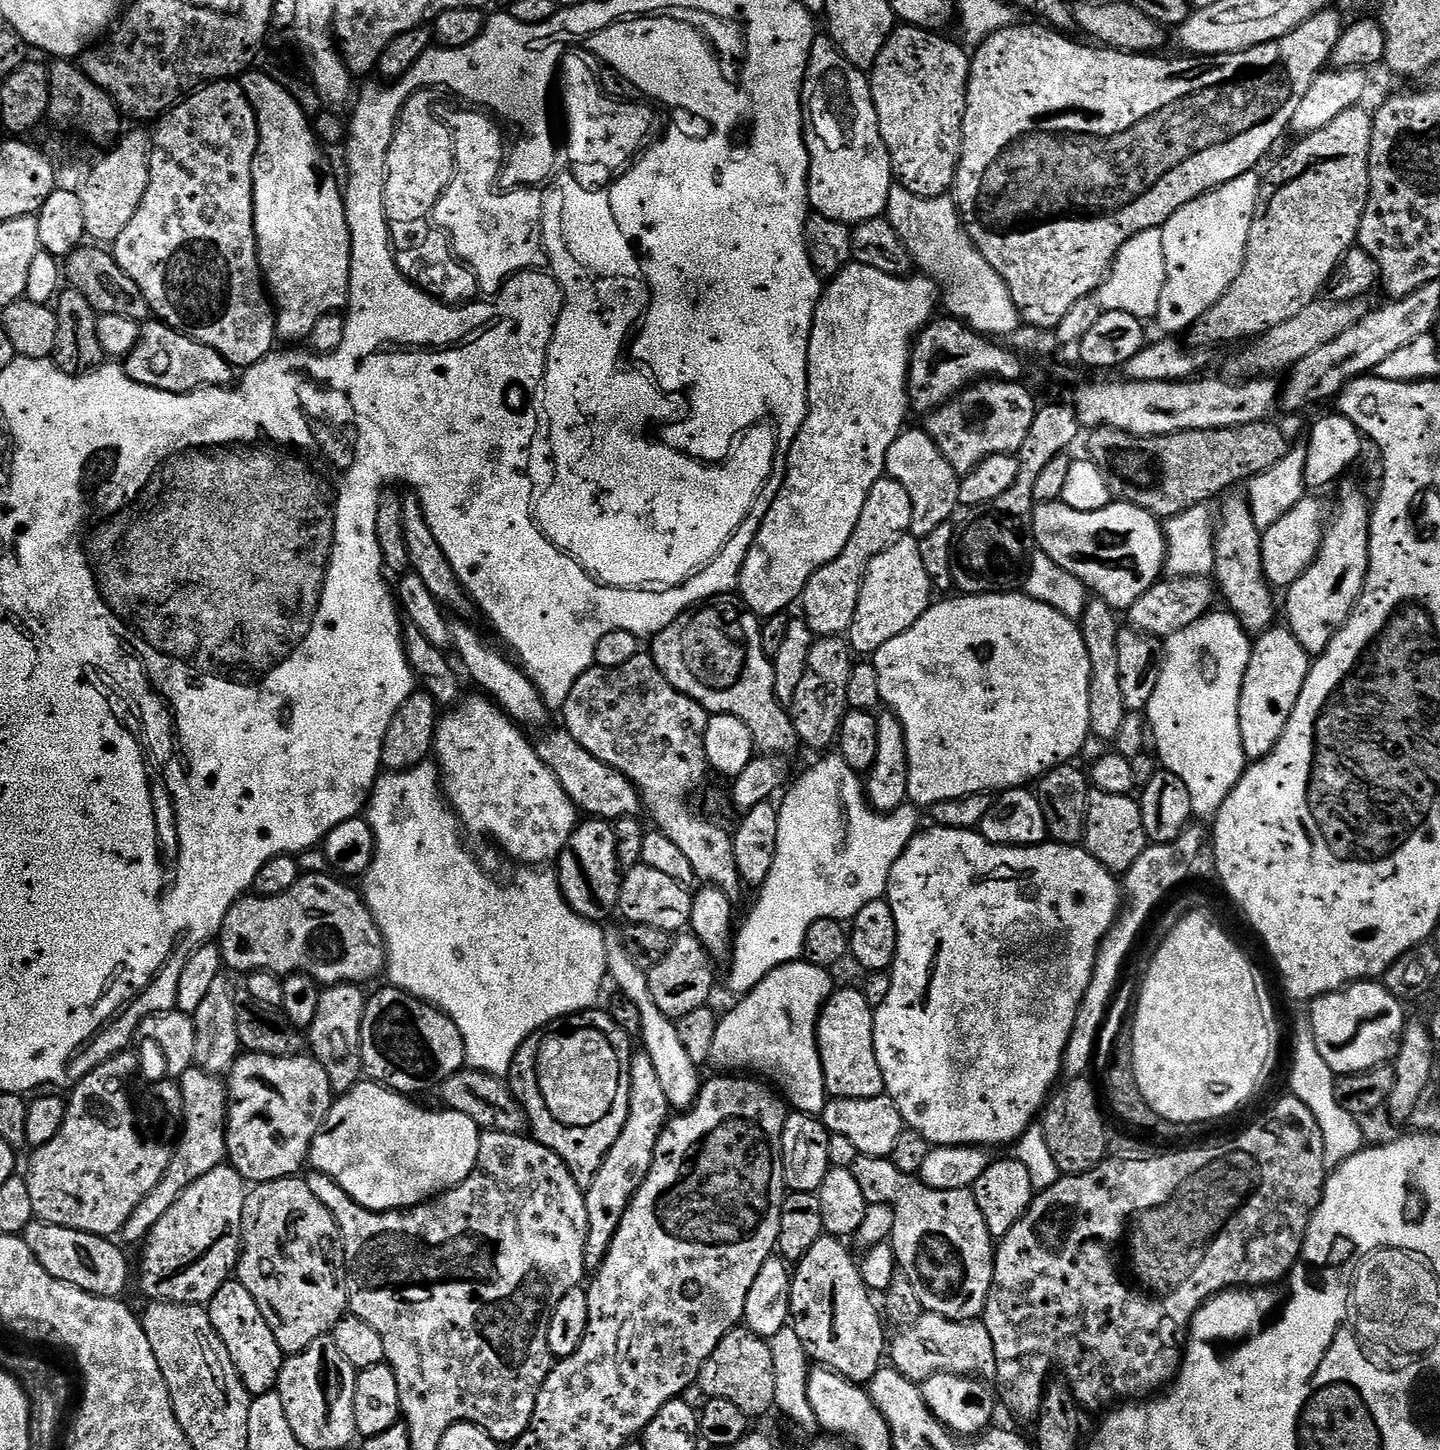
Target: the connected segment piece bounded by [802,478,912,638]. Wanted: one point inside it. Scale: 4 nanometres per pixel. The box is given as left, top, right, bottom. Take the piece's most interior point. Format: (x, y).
(830, 597)

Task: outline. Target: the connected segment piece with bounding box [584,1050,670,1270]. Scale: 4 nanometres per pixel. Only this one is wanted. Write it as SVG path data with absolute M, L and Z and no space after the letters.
M643 1050L633 1051L630 1062L630 1104L626 1126L622 1126L618 1142L610 1146L598 1174L594 1174L584 1194L588 1215L588 1244L584 1248L585 1269L599 1268L606 1258L610 1242L622 1222L622 1214L628 1209L634 1194L648 1176L652 1159L656 1157L658 1138L669 1119L670 1105L666 1094L662 1091L662 1081L654 1071L654 1062L650 1062L650 1054L646 1054Z

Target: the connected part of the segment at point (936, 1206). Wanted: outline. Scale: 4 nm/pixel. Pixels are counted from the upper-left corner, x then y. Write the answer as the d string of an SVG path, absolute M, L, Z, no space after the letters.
M857 1155L851 1167L854 1178L868 1204L890 1204L894 1214L894 1230L890 1243L899 1271L910 1280L925 1313L933 1312L951 1320L980 1320L992 1289L994 1278L994 1238L978 1210L972 1188L938 1190L920 1183L917 1177L902 1174L891 1159L882 1156Z

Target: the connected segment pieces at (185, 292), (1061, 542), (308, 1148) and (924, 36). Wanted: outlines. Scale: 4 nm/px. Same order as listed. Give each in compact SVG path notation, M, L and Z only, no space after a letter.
M232 78L217 80L213 83L203 85L195 92L184 97L163 116L159 117L151 133L152 150L148 153L150 158L150 186L146 186L146 194L142 198L142 206L138 206L138 214L130 218L130 226L118 234L114 245L114 255L118 266L142 290L149 309L164 323L172 328L185 332L190 338L218 350L222 358L226 358L237 369L243 370L252 364L256 364L263 356L273 351L277 343L276 335L276 313L274 305L266 291L264 277L260 270L260 255L256 249L256 227L254 226L254 194L252 193L252 163L256 147L260 141L258 134L258 122L256 112L252 109L252 103L246 98L243 87Z
M1061 502L1037 503L1032 513L1030 536L1039 551L1058 562L1062 570L1074 574L1095 599L1106 602L1113 610L1134 606L1165 571L1165 537L1161 521L1136 505L1111 502L1104 509L1083 512Z
M244 1054L232 1065L226 1076L228 1089L228 1133L226 1146L227 1163L238 1170L238 1174L249 1185L265 1184L296 1176L303 1164L307 1165L312 1151L312 1140L324 1125L334 1103L334 1093L326 1070L311 1055L262 1056Z
M900 26L893 31L892 35L889 36L888 41L886 42L886 46L881 50L878 54L878 58L876 59L876 65L870 69L870 83L872 85L872 101L874 102L874 106L876 107L876 113L878 114L878 126L880 127L880 133L882 134L882 138L886 142L886 150L888 153L892 155L892 171L894 173L895 179L898 181L900 188L905 188L906 190L910 190L914 194L918 194L919 196L925 196L926 198L934 198L935 196L945 195L955 185L956 183L956 167L960 165L960 143L964 140L964 111L966 110L966 98L968 97L968 69L970 67L970 56L969 53L964 53L965 49L961 47L959 43L955 44L952 40L947 40L944 37L944 34L941 34L936 30L929 30L926 28L917 28L915 26Z

